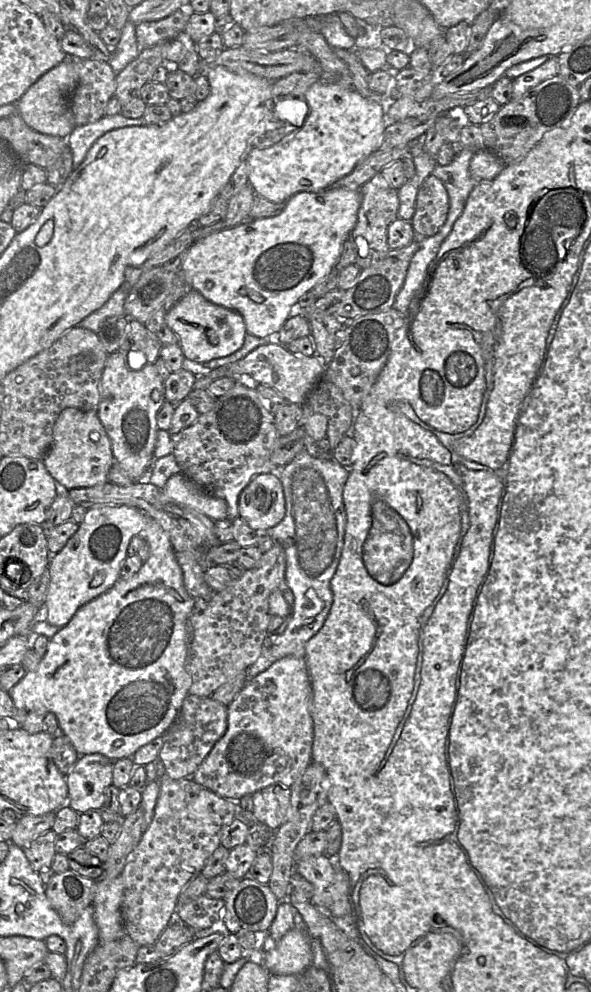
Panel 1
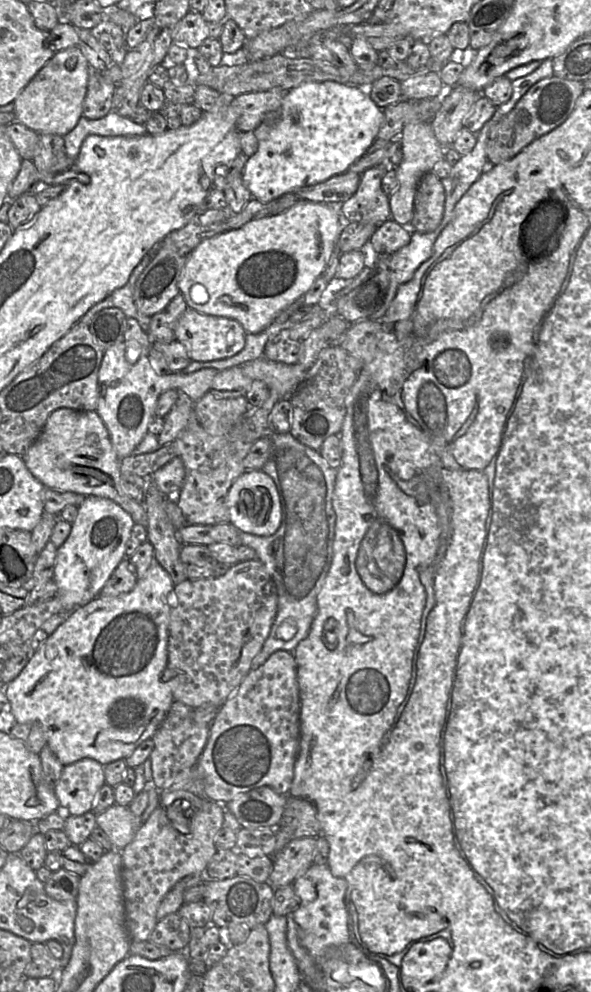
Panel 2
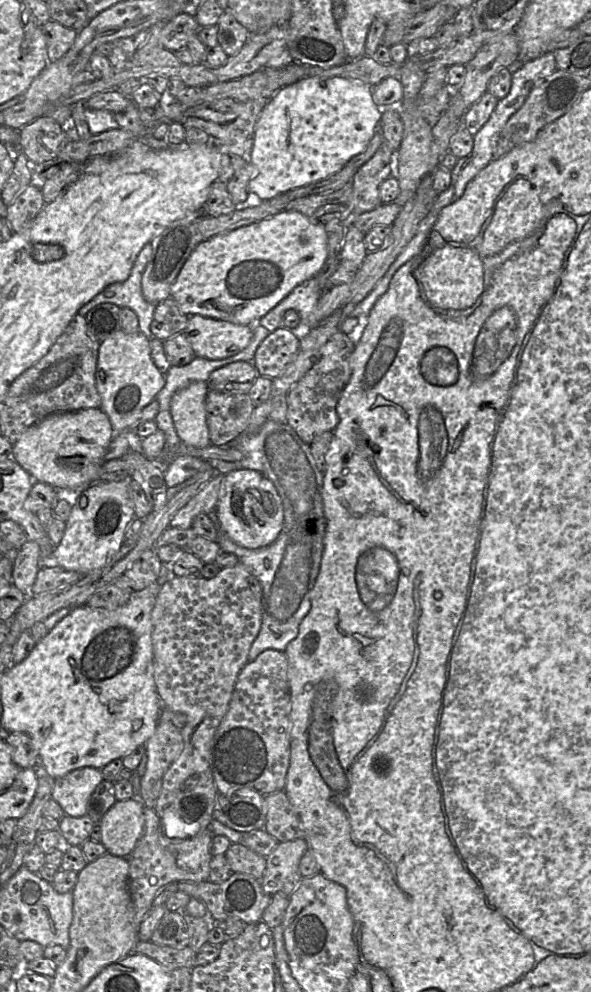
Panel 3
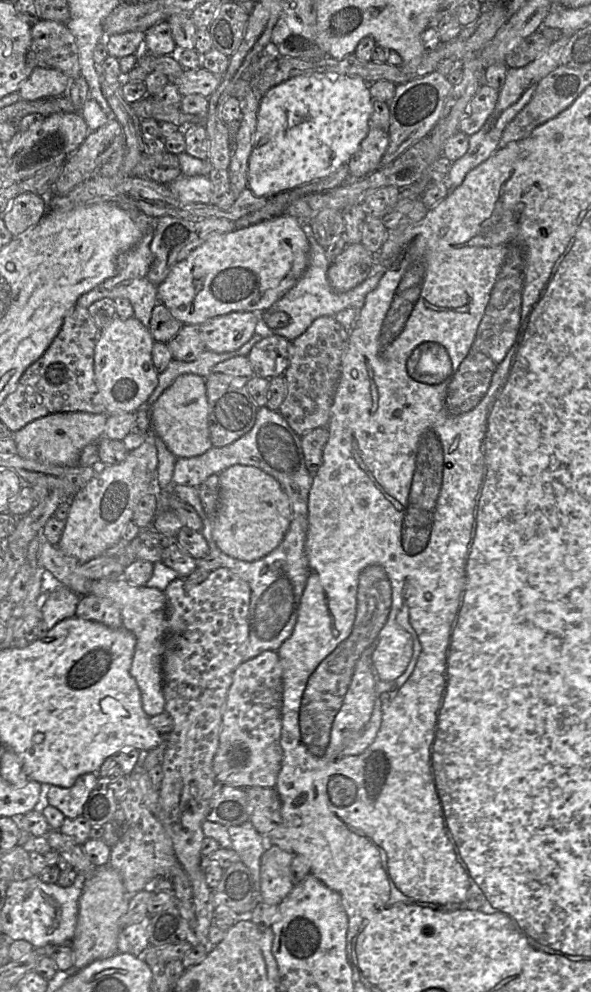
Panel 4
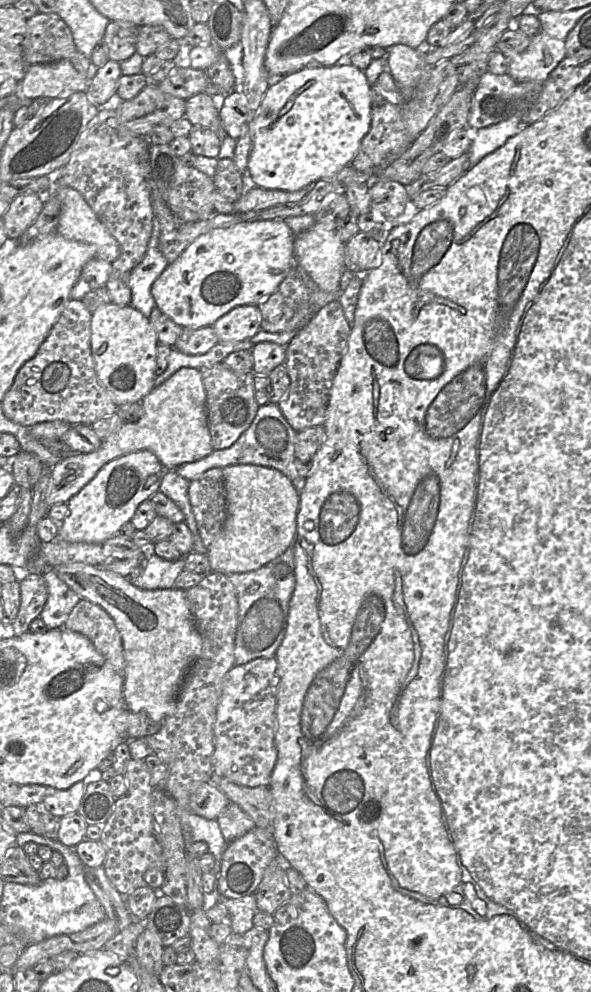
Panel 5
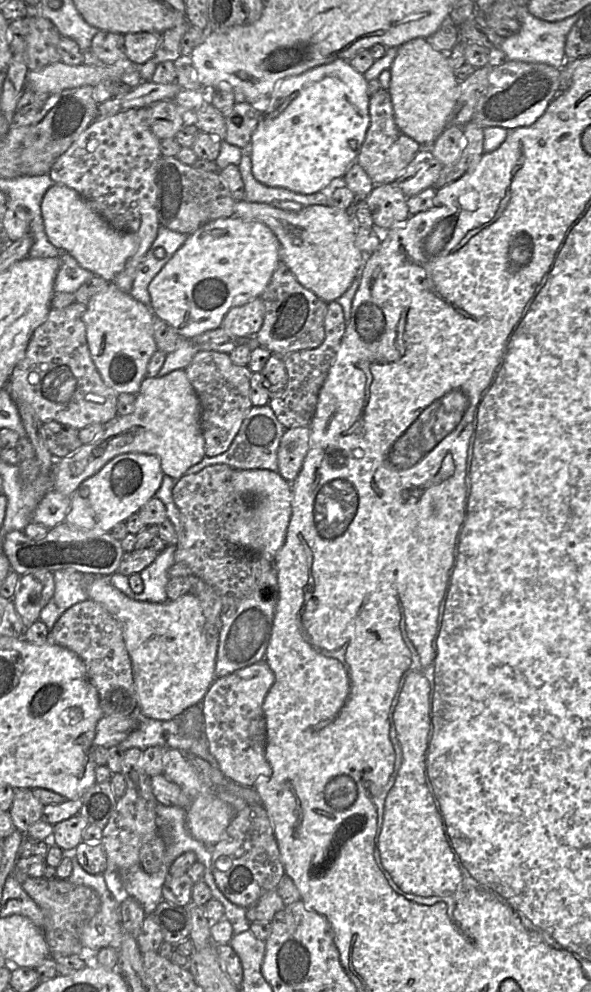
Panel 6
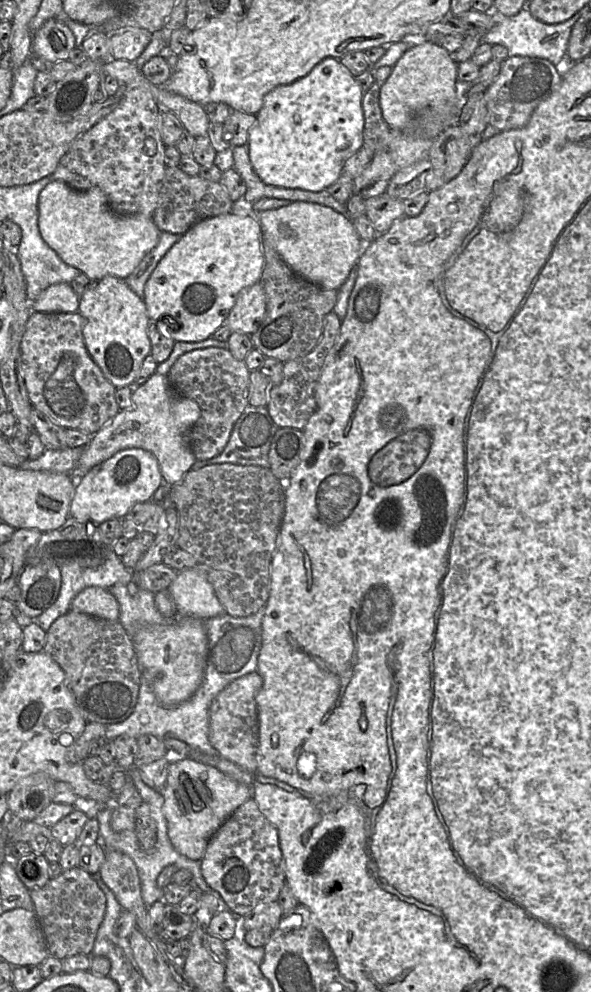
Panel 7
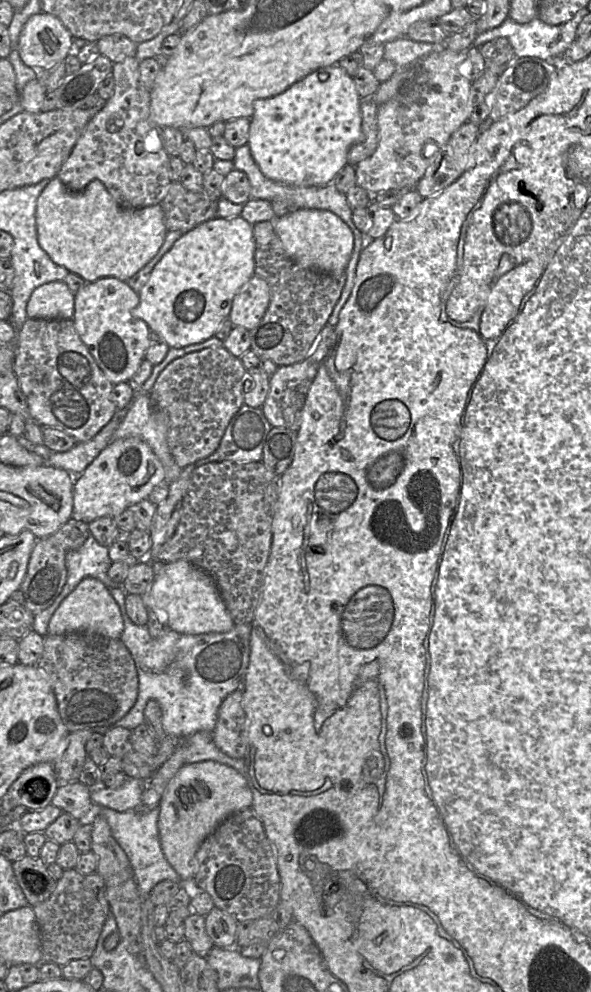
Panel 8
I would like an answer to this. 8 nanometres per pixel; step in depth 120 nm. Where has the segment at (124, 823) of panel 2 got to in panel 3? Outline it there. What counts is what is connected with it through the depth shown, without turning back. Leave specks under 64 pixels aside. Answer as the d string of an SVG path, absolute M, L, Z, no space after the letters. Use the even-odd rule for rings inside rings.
M139 798L116 801L98 823L107 853L127 858L144 832L145 805Z

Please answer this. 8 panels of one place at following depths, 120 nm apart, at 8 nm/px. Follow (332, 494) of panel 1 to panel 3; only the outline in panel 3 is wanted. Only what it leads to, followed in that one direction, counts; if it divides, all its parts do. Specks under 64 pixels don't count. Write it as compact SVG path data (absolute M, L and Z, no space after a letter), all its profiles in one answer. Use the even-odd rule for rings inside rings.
M268 419L262 427L252 435L242 432L235 439L225 445L236 448L244 455L241 466L243 469L252 469L261 472L275 485L284 509L283 527L277 539L265 547L248 549L234 543L224 529L218 529L216 543L225 553L234 554L239 564L251 571L262 586L262 623L259 634L253 641L248 654L248 662L254 661L257 656L267 649L285 651L299 632L299 626L311 609L311 592L320 571L322 560L322 540L325 529L323 510L322 487L323 472L317 467L312 456L309 444L306 444L287 423L278 423Z

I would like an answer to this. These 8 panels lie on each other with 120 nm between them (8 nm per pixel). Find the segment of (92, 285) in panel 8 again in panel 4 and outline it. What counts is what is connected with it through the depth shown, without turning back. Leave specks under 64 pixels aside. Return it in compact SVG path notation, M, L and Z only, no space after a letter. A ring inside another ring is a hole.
M134 316L128 319L116 317L100 330L94 350L94 378L105 400L107 415L135 412L148 404L159 382L152 360L154 342L149 329Z

